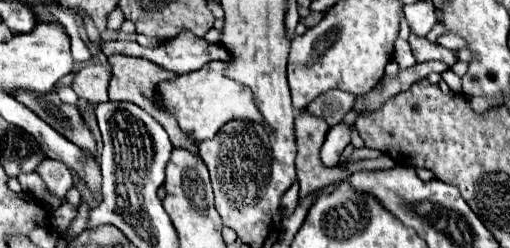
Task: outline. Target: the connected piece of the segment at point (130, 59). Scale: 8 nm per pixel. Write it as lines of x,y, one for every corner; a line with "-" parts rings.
114,54
114,56
108,56
108,62
110,62
110,66
112,66
112,80
110,80
110,86
108,86
108,96
110,96
110,100
116,100
116,102
126,100
126,102
138,104
142,110
150,112
150,114
164,126
164,130
168,132
168,136
170,136
170,140
172,140
172,144
174,144
176,148
186,148
186,150
190,150
190,152
196,154
196,150
198,150
196,146
198,146
198,144
194,144
194,142
190,144
190,138
186,138
186,134
182,134
182,130
178,130
176,118
174,118
172,114
166,114
166,110
162,110
162,108
158,108
158,106
154,104
154,100
156,100
156,84
162,82
162,80
166,80
166,78
174,78
176,74
172,74
172,72
160,68
158,64
154,64
154,62
146,60
146,58
134,58
134,56

